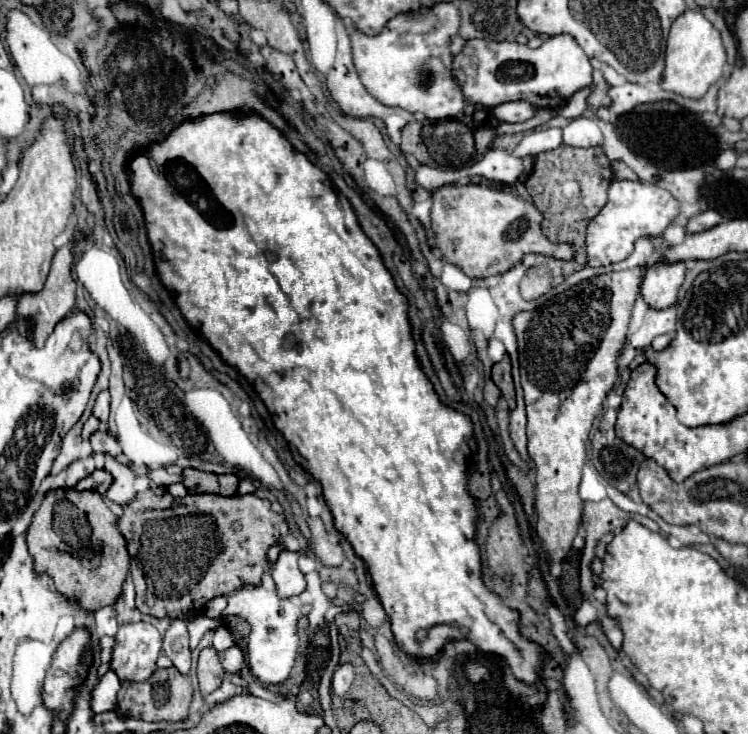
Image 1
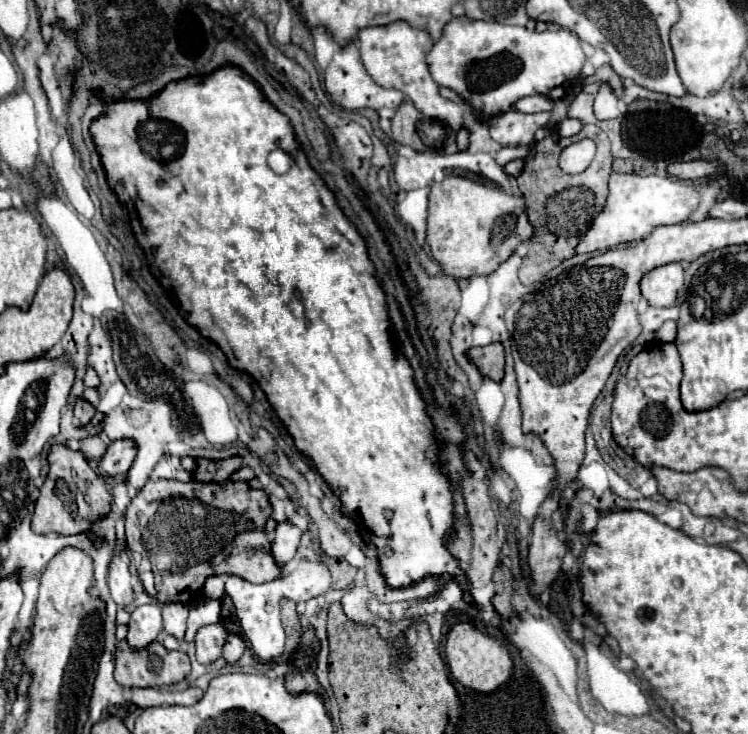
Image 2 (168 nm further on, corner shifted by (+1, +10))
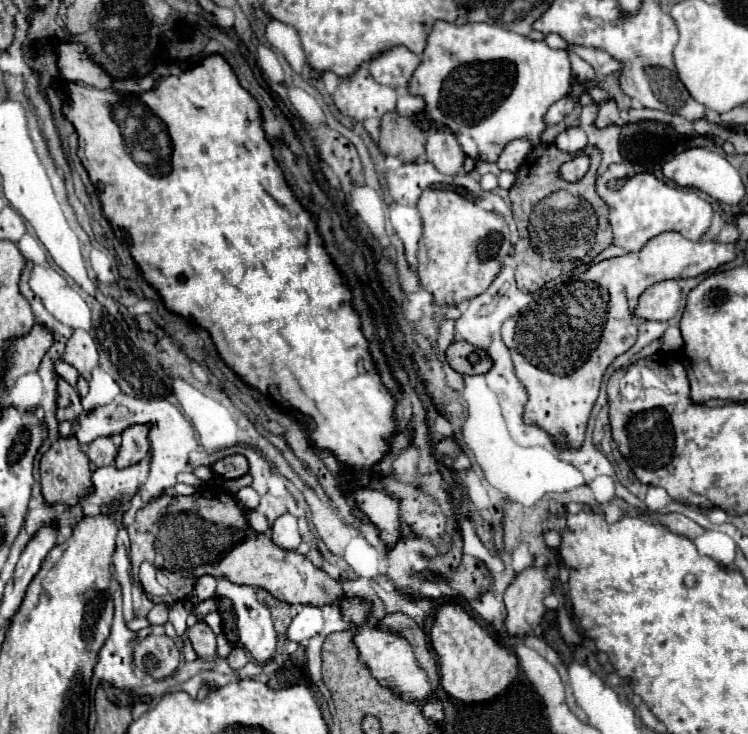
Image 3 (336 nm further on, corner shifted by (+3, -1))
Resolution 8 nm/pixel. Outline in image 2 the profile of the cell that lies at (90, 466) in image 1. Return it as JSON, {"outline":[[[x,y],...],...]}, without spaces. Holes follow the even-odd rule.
{"outline":[[[87,437],[80,442],[80,451],[87,461],[97,461],[107,450],[107,445],[99,437]]]}

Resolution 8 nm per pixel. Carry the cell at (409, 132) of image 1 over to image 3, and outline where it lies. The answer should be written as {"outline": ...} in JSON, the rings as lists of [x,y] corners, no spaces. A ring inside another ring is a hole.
{"outline":[[[387,112],[381,118],[379,150],[401,162],[415,162],[425,154],[425,130],[413,118]]]}

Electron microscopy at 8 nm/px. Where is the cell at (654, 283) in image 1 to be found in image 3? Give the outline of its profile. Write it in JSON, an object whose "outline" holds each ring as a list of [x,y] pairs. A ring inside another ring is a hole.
{"outline":[[[677,280],[657,282],[639,296],[635,316],[643,320],[671,320],[681,306],[681,288]]]}

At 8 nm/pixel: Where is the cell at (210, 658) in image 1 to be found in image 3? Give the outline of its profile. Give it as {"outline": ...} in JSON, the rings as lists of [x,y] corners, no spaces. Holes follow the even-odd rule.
{"outline":[[[197,622],[189,628],[189,640],[201,660],[215,658],[215,634],[205,622]]]}

